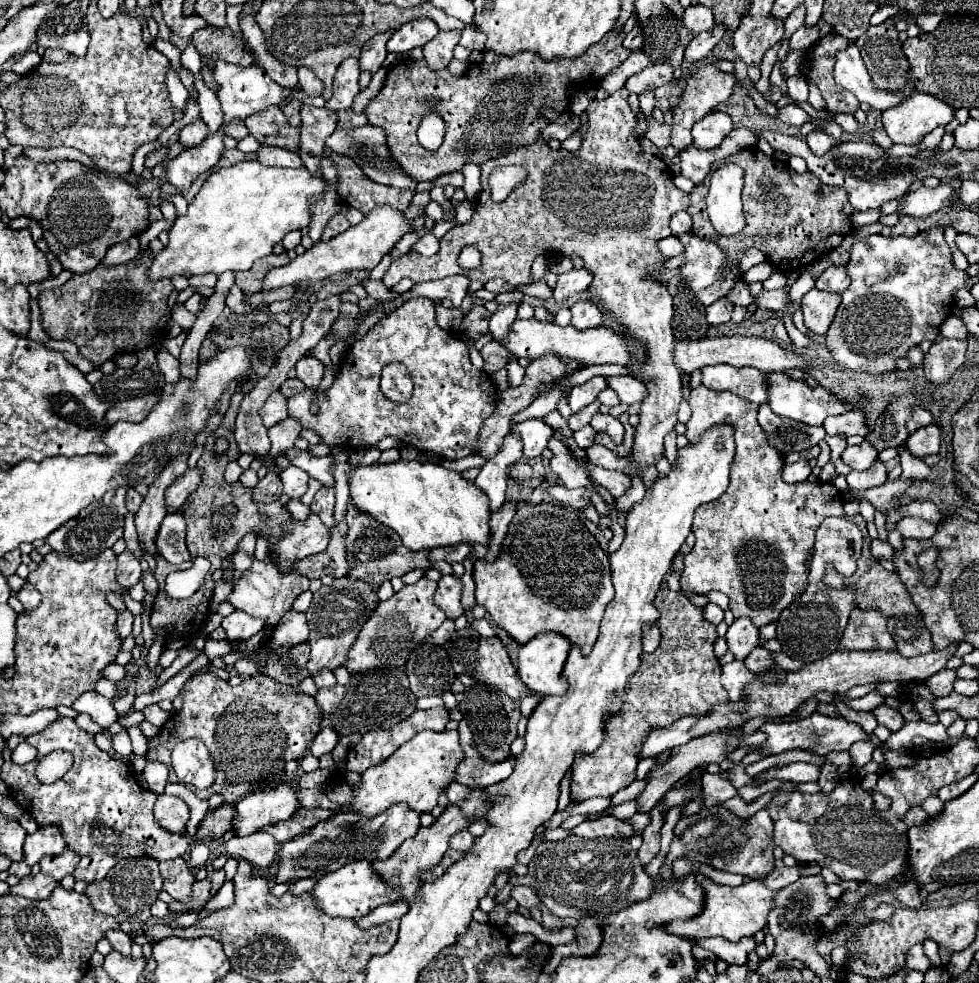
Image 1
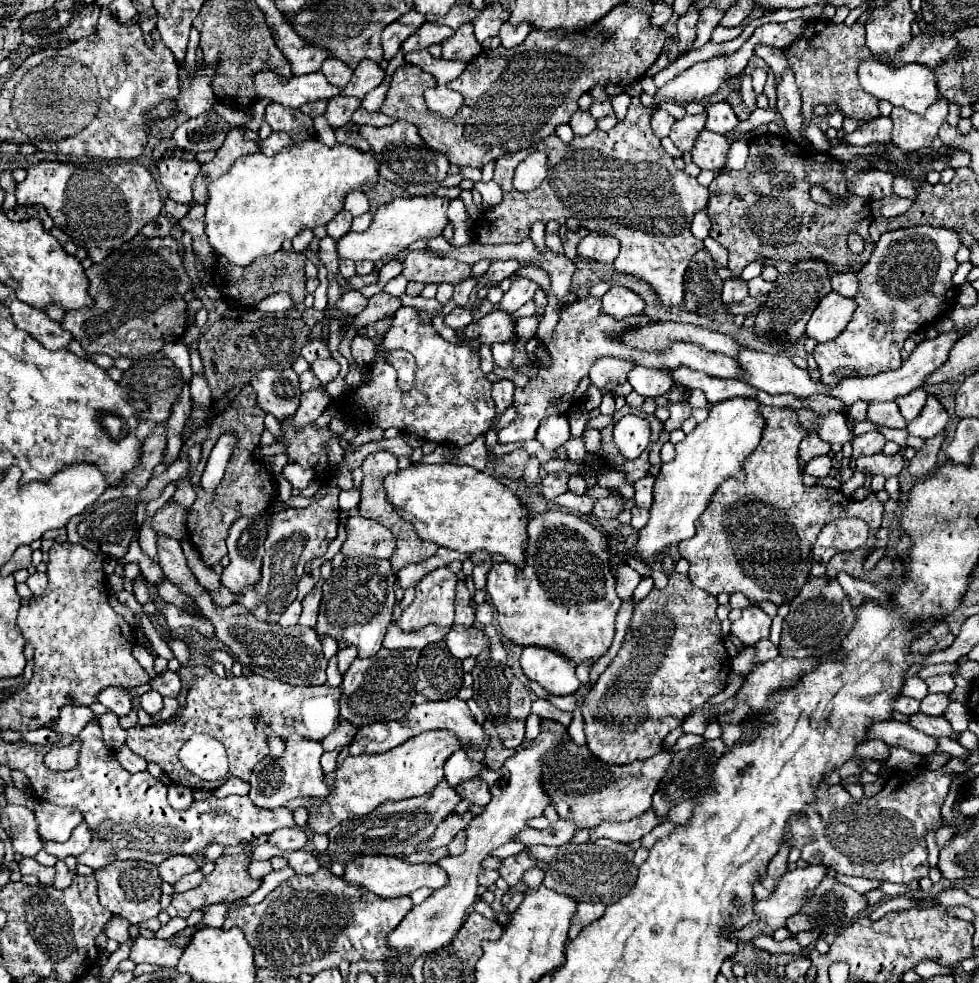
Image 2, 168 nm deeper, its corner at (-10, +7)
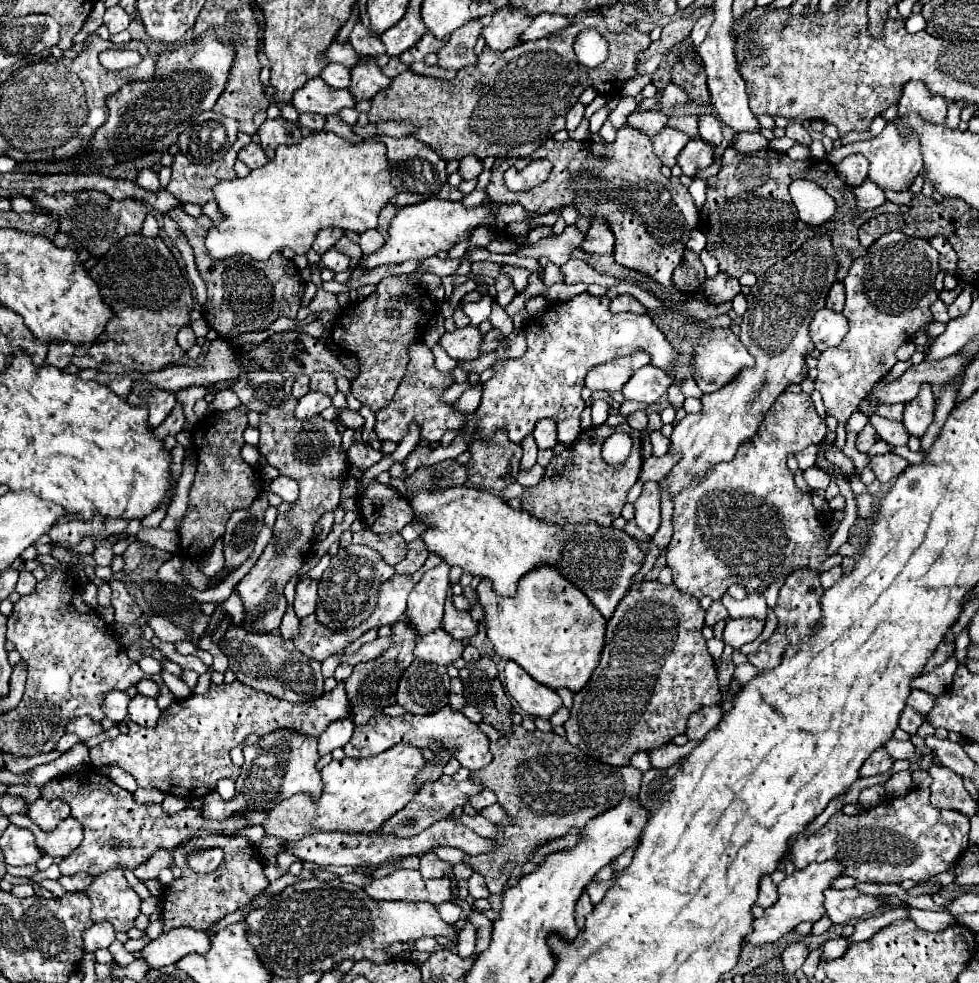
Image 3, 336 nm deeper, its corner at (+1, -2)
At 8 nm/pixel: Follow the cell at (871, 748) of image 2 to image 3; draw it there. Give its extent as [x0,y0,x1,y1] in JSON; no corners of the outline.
[861,747,893,777]

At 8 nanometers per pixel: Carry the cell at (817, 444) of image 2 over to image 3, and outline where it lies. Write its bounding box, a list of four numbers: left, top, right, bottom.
[795,445,819,471]

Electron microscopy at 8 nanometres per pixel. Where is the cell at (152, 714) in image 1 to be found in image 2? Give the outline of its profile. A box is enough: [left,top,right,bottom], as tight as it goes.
[140,690,162,714]

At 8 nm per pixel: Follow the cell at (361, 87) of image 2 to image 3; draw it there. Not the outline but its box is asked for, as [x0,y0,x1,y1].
[349,57,391,103]

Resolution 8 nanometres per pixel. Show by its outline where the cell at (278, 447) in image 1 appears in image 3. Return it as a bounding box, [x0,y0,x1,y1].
[295,393,331,419]

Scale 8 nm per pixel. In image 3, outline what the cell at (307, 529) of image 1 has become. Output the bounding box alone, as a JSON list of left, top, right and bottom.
[235,395,349,633]

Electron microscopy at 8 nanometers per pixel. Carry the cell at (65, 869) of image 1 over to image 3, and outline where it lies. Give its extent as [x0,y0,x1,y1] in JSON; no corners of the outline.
[9,813,83,859]

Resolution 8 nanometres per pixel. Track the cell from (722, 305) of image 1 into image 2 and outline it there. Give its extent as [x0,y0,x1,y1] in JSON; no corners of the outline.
[722,278,748,302]

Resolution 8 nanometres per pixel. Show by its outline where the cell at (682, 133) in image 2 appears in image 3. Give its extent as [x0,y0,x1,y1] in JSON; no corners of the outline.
[651,127,691,167]

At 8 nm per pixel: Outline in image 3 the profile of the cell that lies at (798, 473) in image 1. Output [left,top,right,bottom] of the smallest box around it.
[803,467,829,489]

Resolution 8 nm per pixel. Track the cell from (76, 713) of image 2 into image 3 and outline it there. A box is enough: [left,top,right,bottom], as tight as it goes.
[65,717,103,741]

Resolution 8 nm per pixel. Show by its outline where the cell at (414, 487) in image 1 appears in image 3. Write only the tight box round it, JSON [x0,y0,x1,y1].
[409,487,645,619]

